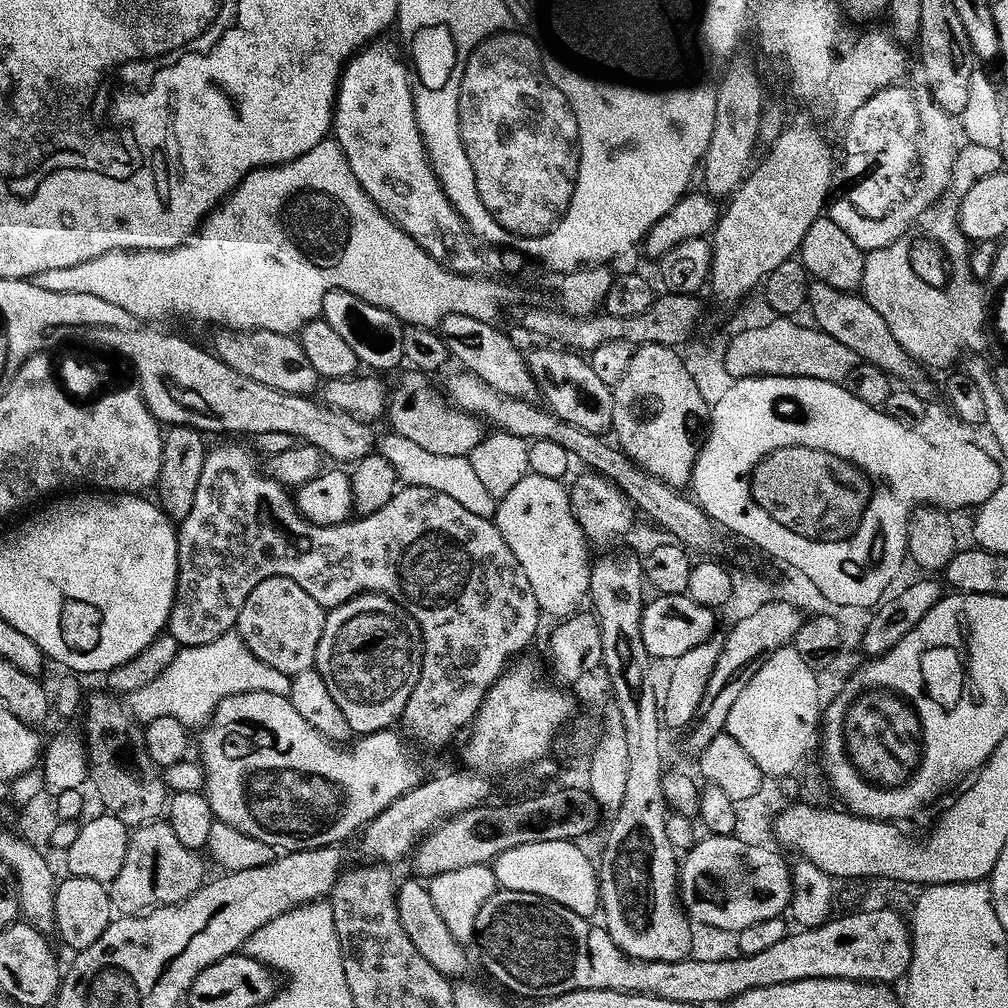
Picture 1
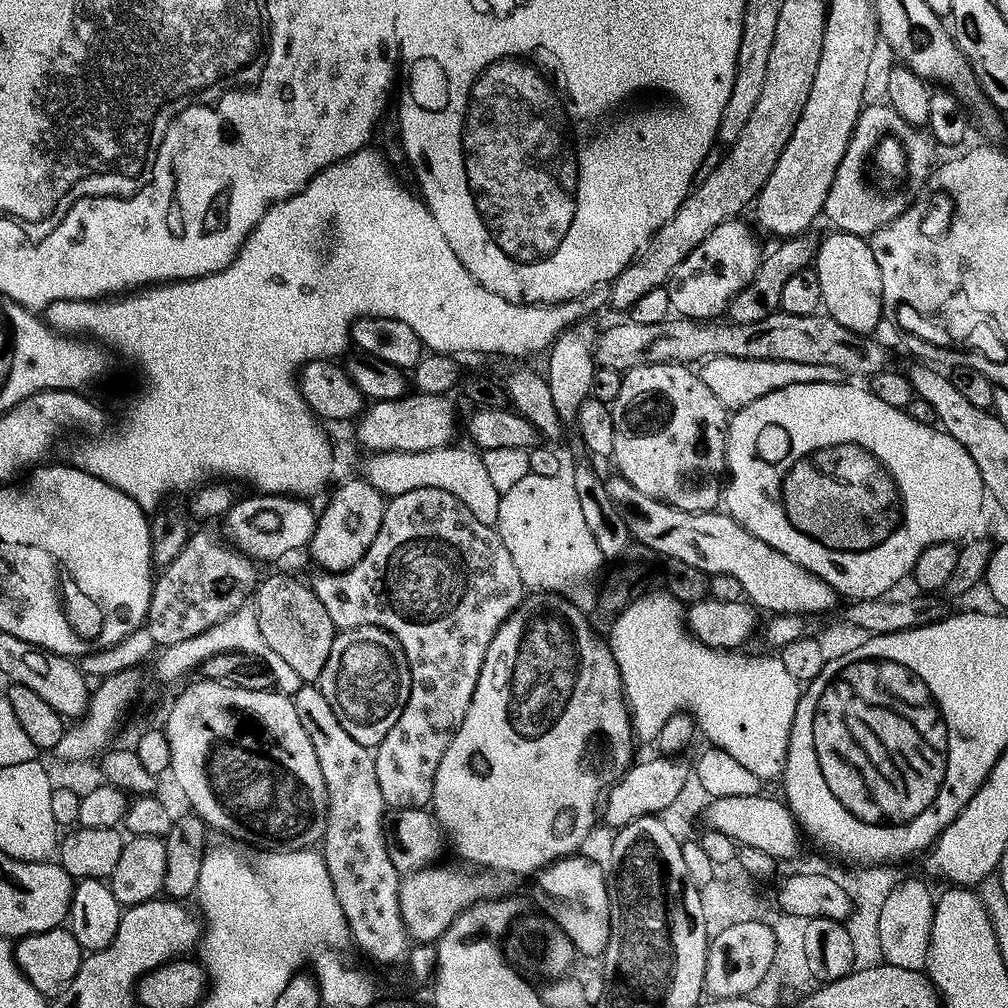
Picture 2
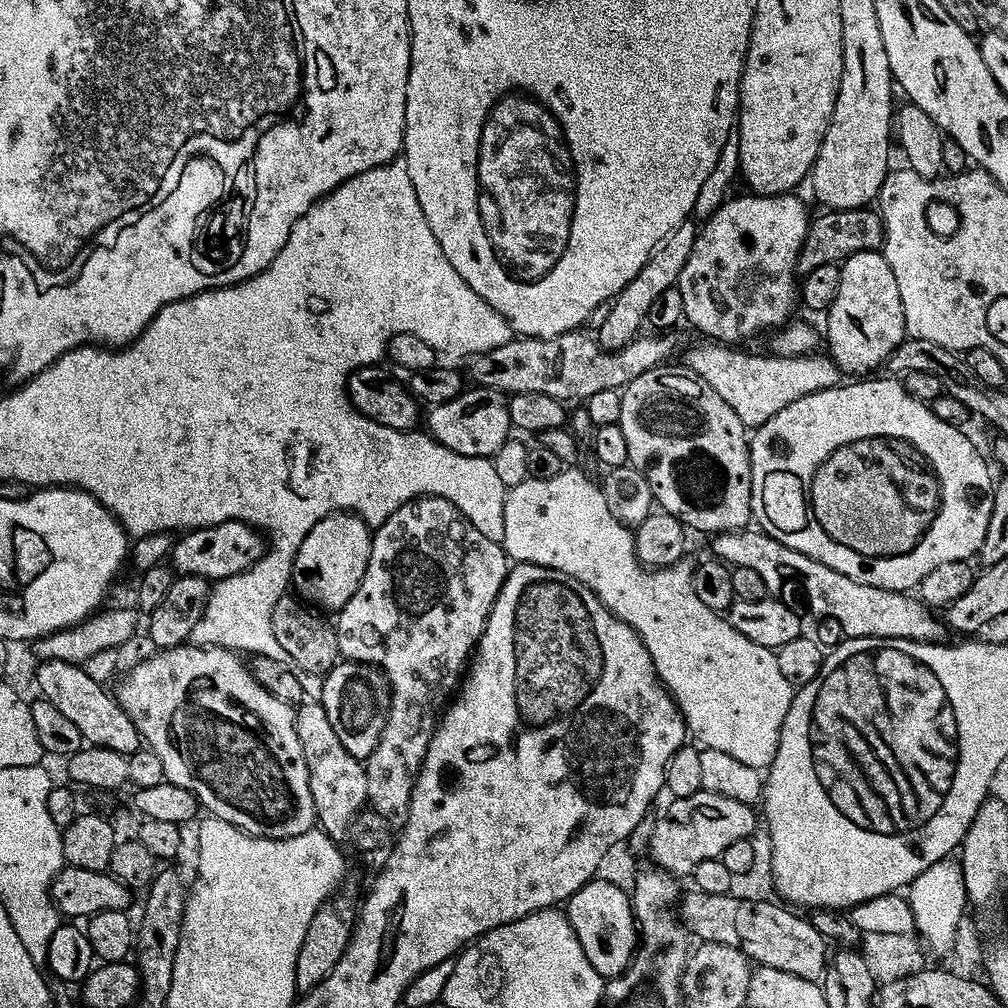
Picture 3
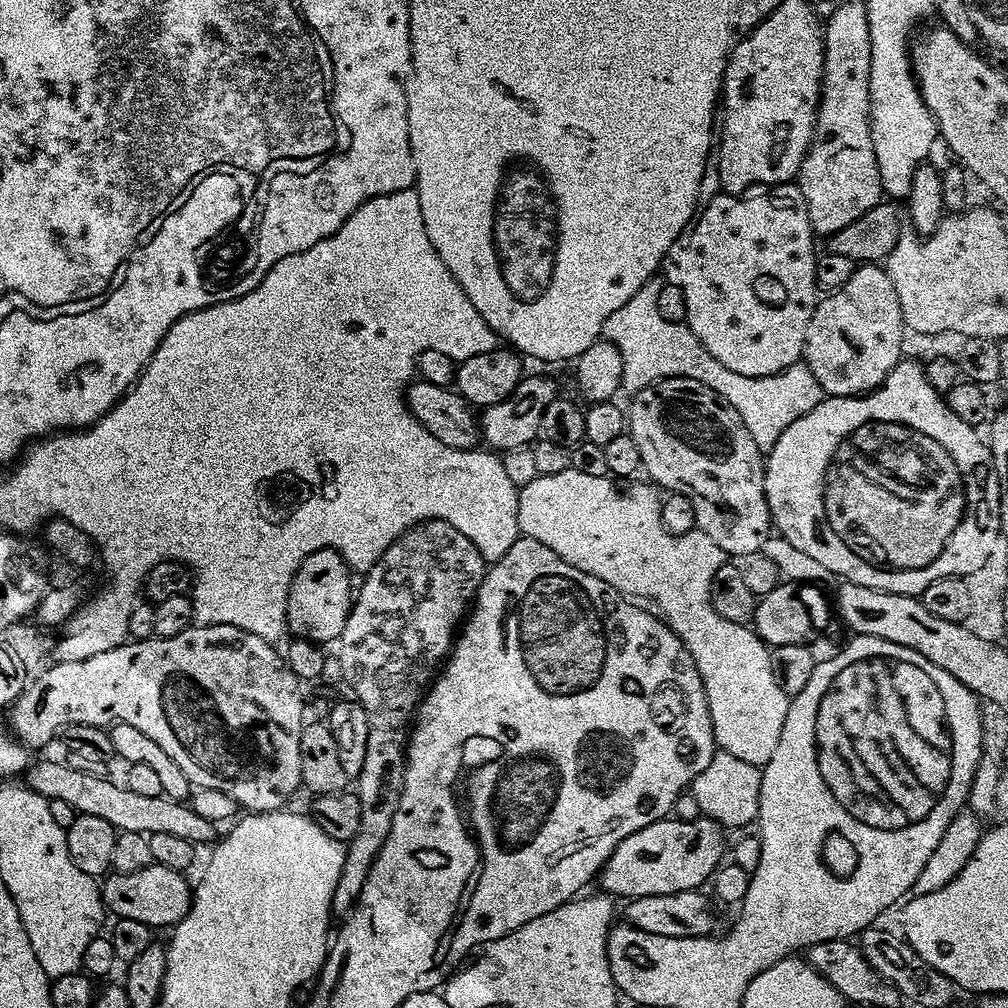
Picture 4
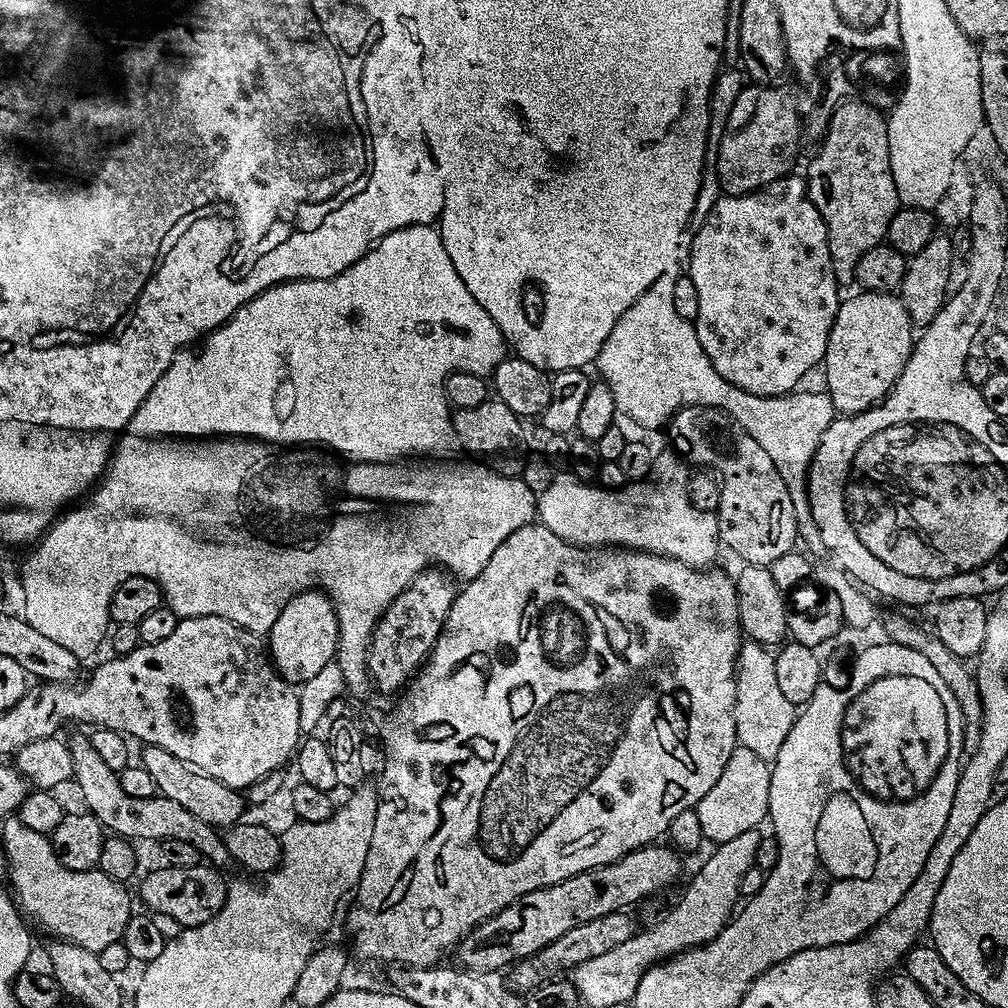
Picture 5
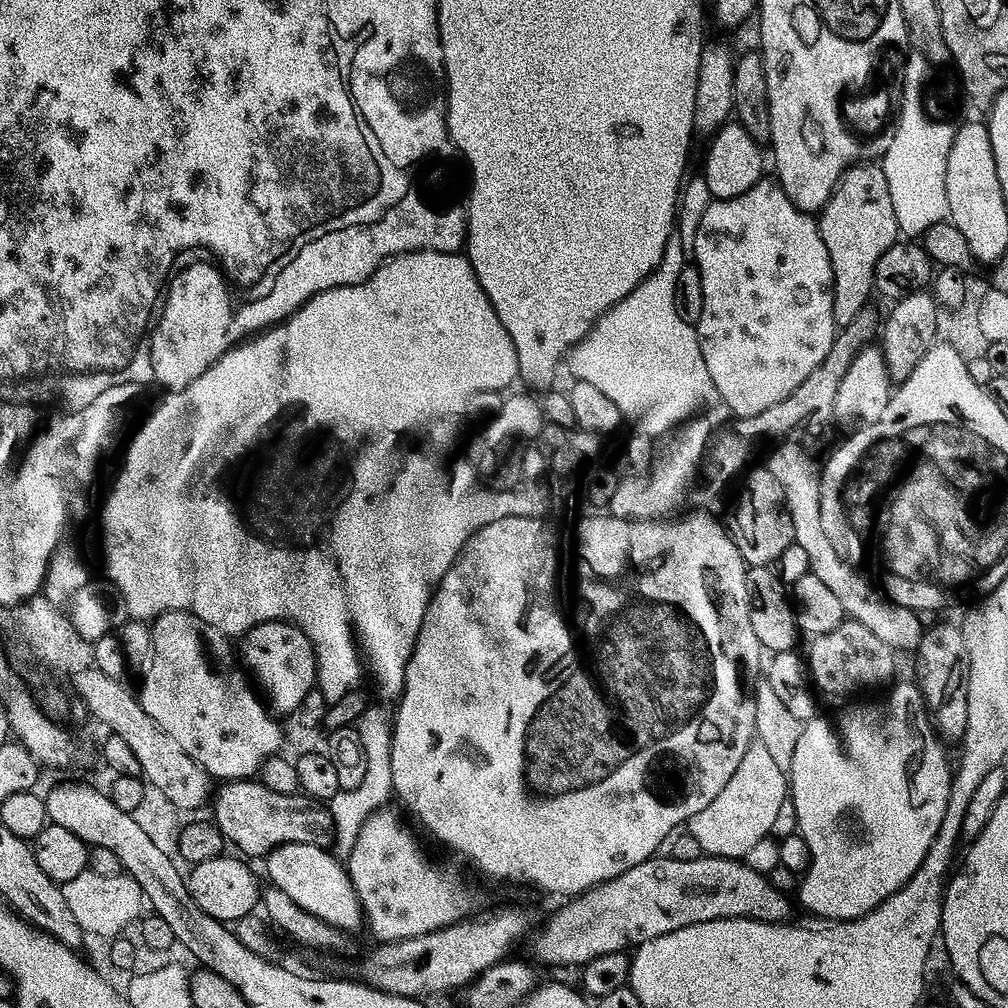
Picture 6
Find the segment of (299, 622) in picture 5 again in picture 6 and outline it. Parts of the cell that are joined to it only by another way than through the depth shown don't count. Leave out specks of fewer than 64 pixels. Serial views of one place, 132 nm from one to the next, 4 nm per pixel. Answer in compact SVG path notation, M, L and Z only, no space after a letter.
M271 620L268 624L260 624L252 629L243 637L242 643L244 643L243 659L246 664L246 659L248 659L247 667L250 672L250 667L252 667L251 675L254 680L254 675L256 675L255 683L267 707L276 714L281 714L280 712L299 713L300 704L317 683L316 648L304 629L291 622Z

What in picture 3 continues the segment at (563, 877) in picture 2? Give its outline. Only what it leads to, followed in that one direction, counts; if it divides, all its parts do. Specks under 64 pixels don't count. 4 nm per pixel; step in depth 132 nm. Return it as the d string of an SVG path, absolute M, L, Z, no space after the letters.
M593 878L567 900L566 915L576 937L582 942L582 950L586 950L586 958L590 958L590 962L600 976L605 978L619 976L632 963L632 957L635 956L638 947L638 929L636 918L632 914L632 902L625 889L611 885L610 882L602 879Z

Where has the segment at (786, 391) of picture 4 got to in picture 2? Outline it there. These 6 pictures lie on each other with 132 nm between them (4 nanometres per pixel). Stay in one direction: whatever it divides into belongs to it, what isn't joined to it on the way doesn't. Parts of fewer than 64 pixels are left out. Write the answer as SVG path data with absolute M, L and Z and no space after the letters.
M714 356L707 361L708 376L706 383L709 390L723 402L729 410L745 408L750 402L770 394L774 390L782 390L782 386L809 384L810 382L826 382L827 384L845 383L846 373L834 366L803 364L786 360L759 360L758 358L738 358L737 356Z

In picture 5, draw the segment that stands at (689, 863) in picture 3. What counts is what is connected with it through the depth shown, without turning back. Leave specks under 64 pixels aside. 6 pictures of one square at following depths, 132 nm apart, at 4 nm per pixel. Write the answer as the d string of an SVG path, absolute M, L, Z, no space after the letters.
M653 842L614 862L534 890L472 929L456 945L454 956L460 959L457 961L463 967L477 974L507 969L516 961L525 960L527 956L550 946L550 942L562 938L566 930L574 930L574 926L582 926L582 922L602 918L602 914L631 909L631 904L670 887L680 876L680 859L681 853L676 848L664 842Z

